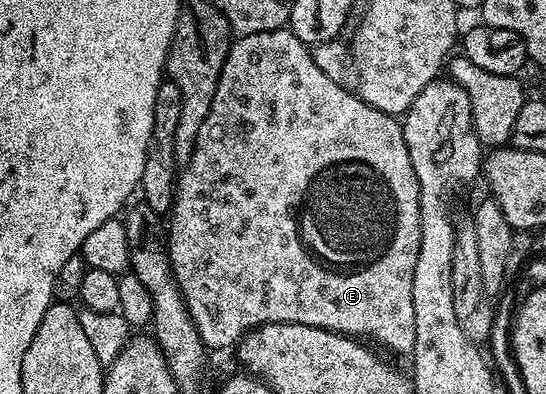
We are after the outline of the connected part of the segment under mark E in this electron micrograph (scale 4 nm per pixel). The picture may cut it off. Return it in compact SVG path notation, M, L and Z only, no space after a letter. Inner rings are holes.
M290 28L261 31L253 35L239 35L231 42L231 50L221 67L213 107L201 123L197 143L189 163L178 174L175 201L171 204L167 250L181 295L189 307L189 315L208 350L238 346L243 336L259 325L269 323L301 323L321 327L345 337L380 341L395 353L410 354L417 339L417 315L413 315L413 271L417 267L417 251L421 247L421 207L419 184L409 160L409 147L405 143L403 126L392 114L377 111L366 105L358 92L346 89L346 84L329 79L313 59L311 49ZM311 177L311 225L305 230L307 249L303 246L298 224L291 225L291 205L299 201L303 185Z

